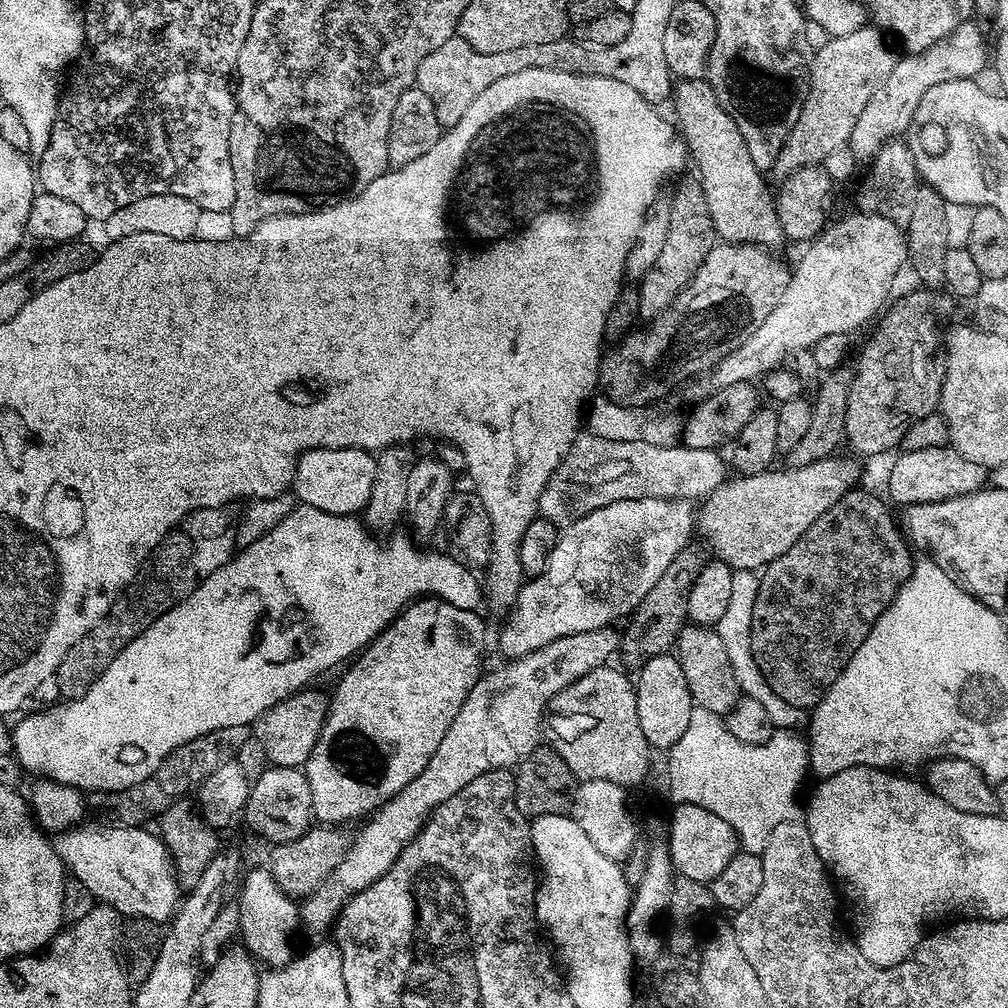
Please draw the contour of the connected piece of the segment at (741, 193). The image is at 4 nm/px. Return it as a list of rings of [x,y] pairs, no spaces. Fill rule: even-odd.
[[[707,79],[681,80],[674,88],[675,100],[675,123],[691,163],[693,160],[700,171],[698,179],[706,194],[706,206],[717,237],[729,244],[759,244],[761,248],[776,250],[786,240],[776,213],[776,201],[764,184],[765,173],[754,166],[734,118],[718,102],[718,94],[714,94]]]

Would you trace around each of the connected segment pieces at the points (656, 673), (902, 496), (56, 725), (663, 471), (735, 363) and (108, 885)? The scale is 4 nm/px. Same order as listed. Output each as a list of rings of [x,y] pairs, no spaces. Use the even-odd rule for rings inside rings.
[[[672,654],[650,658],[650,662],[643,664],[635,673],[634,683],[638,722],[642,726],[642,734],[646,734],[646,742],[656,750],[673,748],[686,731],[694,707],[690,686],[686,686],[686,674],[682,674],[682,666]]]
[[[951,446],[934,450],[901,451],[899,455],[888,472],[888,492],[892,495],[893,505],[907,506],[958,498],[962,494],[980,491],[990,480],[989,469],[978,462],[970,462],[970,458],[962,458],[962,454],[958,454]]]
[[[297,503],[278,526],[274,526],[269,532],[263,532],[258,539],[251,541],[247,546],[241,547],[226,566],[214,570],[208,576],[203,577],[197,583],[193,592],[189,594],[178,606],[174,606],[166,614],[162,614],[138,638],[134,638],[122,649],[110,662],[108,669],[96,679],[94,686],[86,690],[81,700],[64,700],[45,712],[32,712],[20,725],[12,728],[12,752],[21,769],[28,772],[44,772],[47,779],[70,787],[83,790],[85,793],[121,792],[127,788],[135,788],[178,746],[190,742],[207,732],[222,730],[226,726],[249,726],[255,725],[269,712],[278,702],[282,702],[287,696],[294,695],[313,683],[315,676],[331,670],[335,664],[343,665],[351,661],[353,657],[364,651],[413,600],[432,597],[437,600],[445,600],[462,610],[477,611],[482,604],[482,584],[476,581],[476,576],[467,563],[461,562],[455,555],[447,556],[444,552],[423,552],[420,548],[412,545],[408,536],[393,535],[385,548],[379,548],[372,539],[373,533],[366,527],[363,519],[356,516],[335,516],[326,510],[318,510],[309,504]]]
[[[584,430],[577,435],[557,466],[556,475],[546,482],[538,512],[543,519],[554,522],[557,528],[563,530],[578,522],[578,518],[586,518],[586,514],[594,514],[594,510],[610,506],[610,502],[638,498],[700,502],[726,479],[726,460],[720,455],[714,448],[694,450],[679,443],[611,440]]]
[[[862,211],[845,220],[829,223],[807,245],[804,257],[788,277],[782,302],[770,310],[766,322],[726,356],[710,373],[713,389],[734,386],[734,382],[756,382],[783,358],[799,348],[811,348],[829,334],[852,334],[872,315],[885,307],[884,299],[900,272],[909,263],[905,233],[897,221]],[[880,308],[880,309],[879,309]],[[877,311],[877,312],[876,312]],[[876,312],[876,313],[875,313]]]
[[[81,822],[54,836],[54,847],[58,858],[64,863],[70,876],[82,882],[99,903],[110,904],[125,918],[171,921],[181,899],[182,892],[176,882],[176,870],[172,858],[164,849],[164,841],[159,835],[147,832],[141,826],[129,826],[119,822],[112,824],[88,824]]]

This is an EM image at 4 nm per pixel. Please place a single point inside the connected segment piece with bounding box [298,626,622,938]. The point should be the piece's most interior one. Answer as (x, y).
(499, 725)

